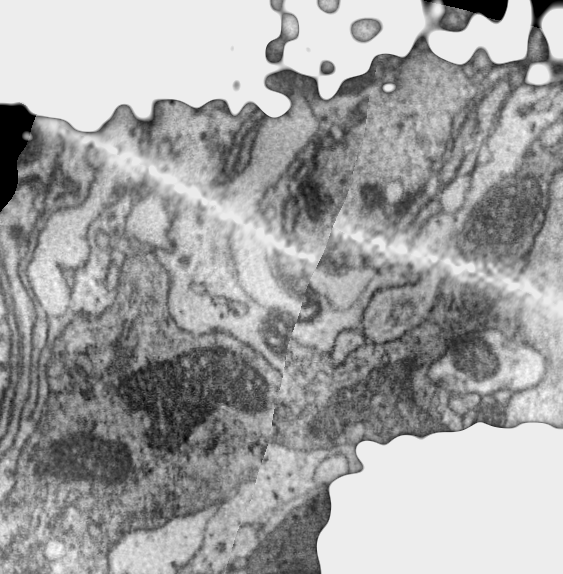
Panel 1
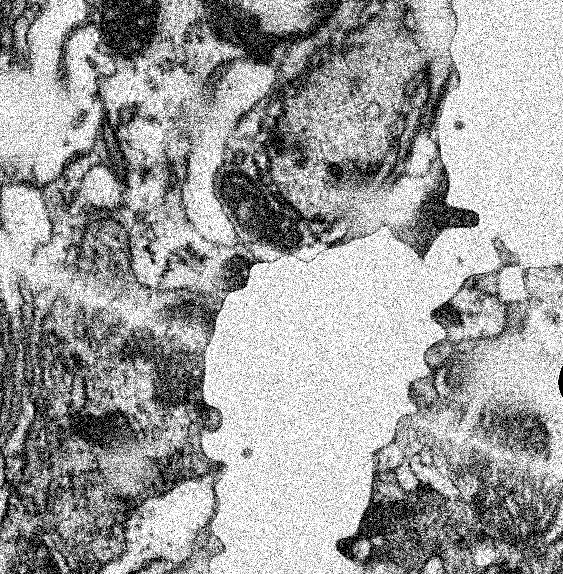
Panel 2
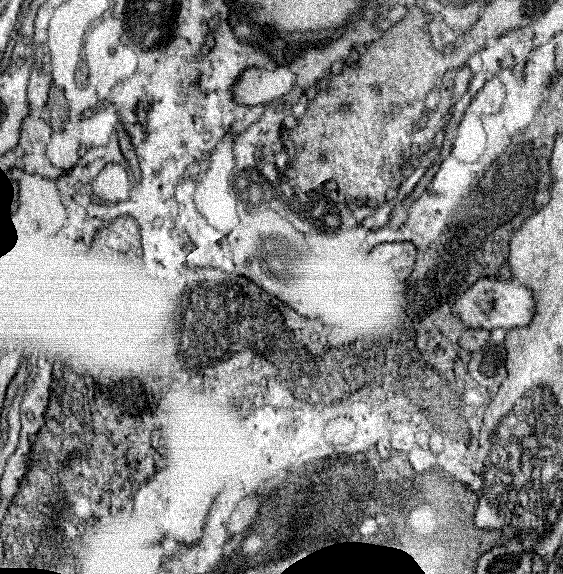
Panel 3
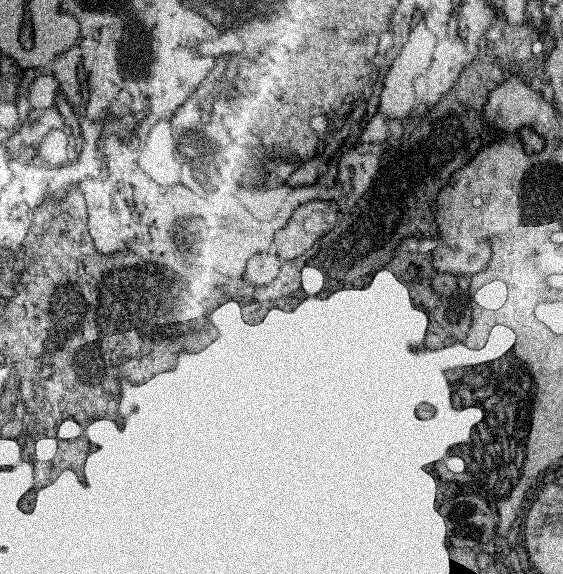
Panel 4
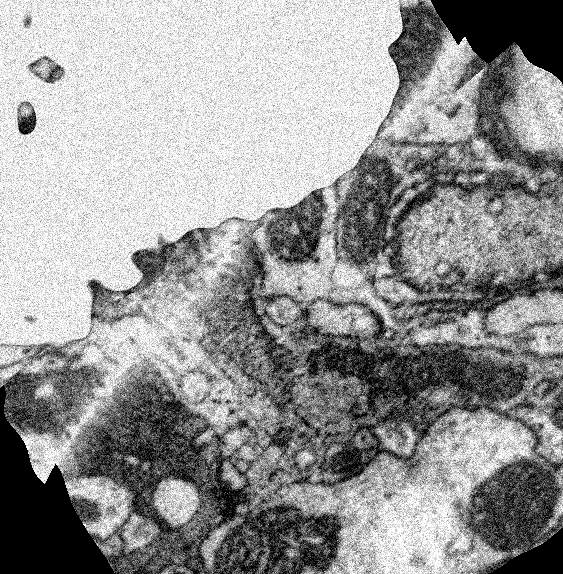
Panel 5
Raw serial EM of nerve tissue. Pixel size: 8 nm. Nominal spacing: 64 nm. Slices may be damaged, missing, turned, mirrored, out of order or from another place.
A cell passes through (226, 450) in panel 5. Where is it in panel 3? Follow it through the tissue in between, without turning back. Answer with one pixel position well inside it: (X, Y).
(404, 438)

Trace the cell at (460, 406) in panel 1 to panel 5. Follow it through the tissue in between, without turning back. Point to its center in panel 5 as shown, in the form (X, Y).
(364, 439)

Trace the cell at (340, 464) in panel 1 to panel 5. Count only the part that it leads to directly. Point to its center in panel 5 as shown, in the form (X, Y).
(195, 385)

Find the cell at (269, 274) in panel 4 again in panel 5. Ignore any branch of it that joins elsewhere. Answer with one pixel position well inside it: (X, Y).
(282, 311)

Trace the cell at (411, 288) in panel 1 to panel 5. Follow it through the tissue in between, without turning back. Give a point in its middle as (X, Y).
(356, 322)

